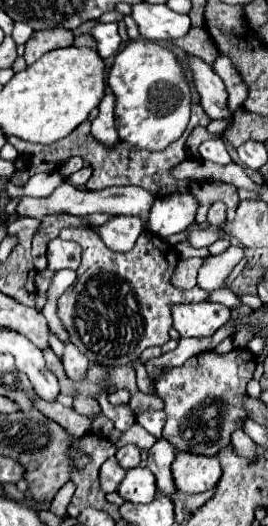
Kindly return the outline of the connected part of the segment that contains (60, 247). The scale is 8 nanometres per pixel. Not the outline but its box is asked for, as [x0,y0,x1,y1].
[47,239,81,271]

